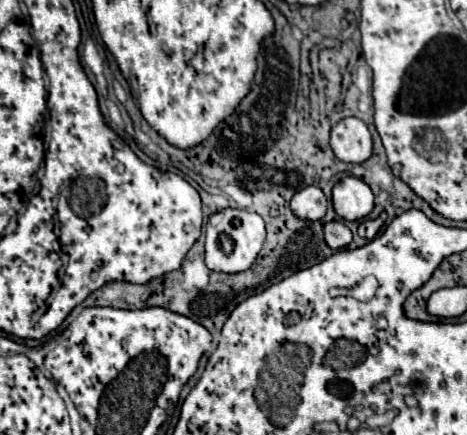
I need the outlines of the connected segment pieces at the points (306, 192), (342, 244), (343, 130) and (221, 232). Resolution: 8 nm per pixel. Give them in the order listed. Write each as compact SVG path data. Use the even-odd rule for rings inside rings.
M308 186L294 194L290 202L290 210L300 220L320 220L326 214L326 196L318 186Z
M326 222L324 224L324 240L332 250L344 250L352 242L352 232L342 222Z
M344 118L332 128L330 146L342 162L362 164L372 156L372 136L368 126L358 118Z
M224 208L212 214L206 224L206 266L224 274L238 274L248 270L264 244L264 236L264 220L254 212Z

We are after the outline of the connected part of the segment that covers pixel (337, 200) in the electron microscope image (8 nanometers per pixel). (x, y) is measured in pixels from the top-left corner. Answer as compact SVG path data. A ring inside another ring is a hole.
M354 176L342 178L332 190L334 210L342 220L362 220L374 208L374 194L370 186Z

